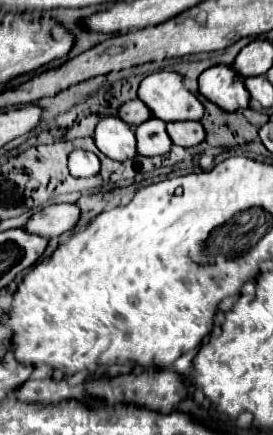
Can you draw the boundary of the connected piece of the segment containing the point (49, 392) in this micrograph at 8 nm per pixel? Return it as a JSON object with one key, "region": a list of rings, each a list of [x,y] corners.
{"region":[[[42,378],[42,380],[28,380],[20,392],[18,398],[24,402],[38,402],[38,404],[48,404],[48,402],[58,402],[64,398],[70,398],[72,388],[66,378]]]}

